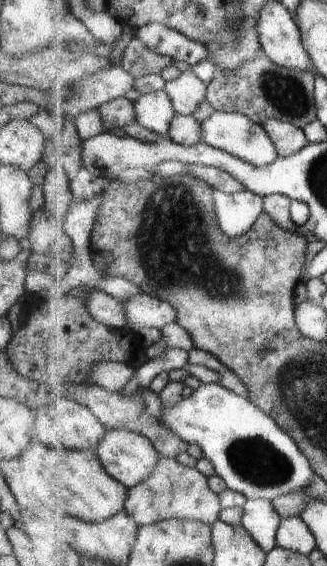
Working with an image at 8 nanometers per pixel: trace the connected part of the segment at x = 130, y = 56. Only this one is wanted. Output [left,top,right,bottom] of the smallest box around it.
[120,36,175,81]

